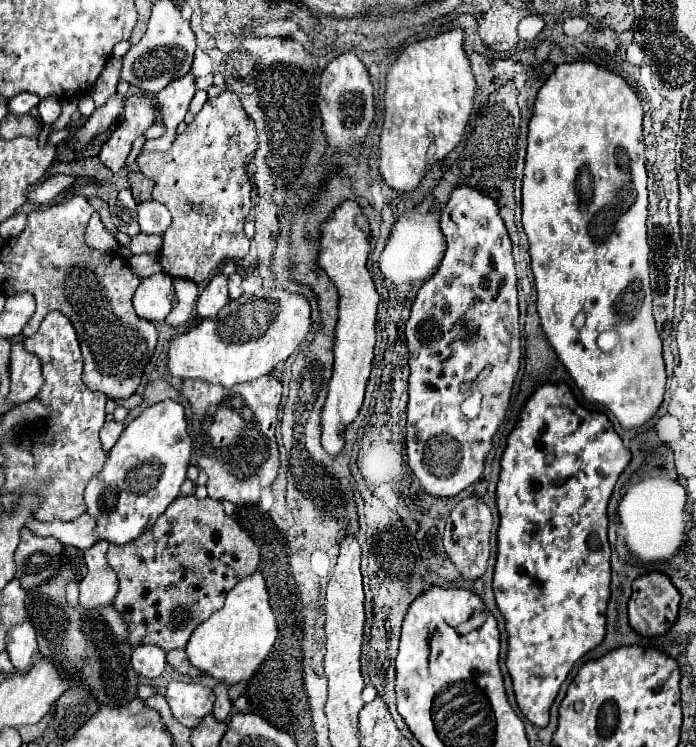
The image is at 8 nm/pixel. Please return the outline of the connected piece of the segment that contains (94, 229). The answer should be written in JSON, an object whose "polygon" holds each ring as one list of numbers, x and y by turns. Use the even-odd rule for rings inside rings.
{"polygon":[[92,217,90,219,90,227,88,227,86,239,88,239,88,245,90,247,98,247,98,251,116,251,116,247,118,247,118,241,102,225,100,217]]}

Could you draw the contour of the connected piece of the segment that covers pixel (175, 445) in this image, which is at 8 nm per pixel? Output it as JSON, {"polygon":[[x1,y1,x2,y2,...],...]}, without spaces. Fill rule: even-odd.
{"polygon":[[166,399,144,409,122,431,118,443,108,453,104,469,90,479,84,495,88,515,98,521,98,539,116,545,138,539,180,495,180,485,186,479,192,455,192,439,186,427,184,405]]}

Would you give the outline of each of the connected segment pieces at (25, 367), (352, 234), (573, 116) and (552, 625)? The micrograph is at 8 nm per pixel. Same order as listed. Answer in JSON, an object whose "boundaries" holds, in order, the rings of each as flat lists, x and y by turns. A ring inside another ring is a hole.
{"boundaries":[[[22,341,12,343,12,357,10,357,12,373,10,373,10,395,6,399,8,407,14,407,18,403,30,401,38,395,40,387,44,385,42,373,40,373,40,359,36,355,28,353,22,345]],[[344,199,320,227,320,247,316,263,338,289,338,323,334,341,334,371,328,383,328,397,322,407,322,447,330,455,344,449,344,431,358,417,364,403,364,391,372,369,376,343,376,307,378,293,366,269,370,251,368,217,356,201]],[[590,61,558,65,536,95,522,179,522,225,530,239,542,329,584,399,610,411,622,427,644,425,660,407,666,385,648,279,642,117,640,97,620,75]],[[546,381,538,385,522,407,520,421,508,435,496,489,500,527,494,595,506,619,506,667,514,683,516,701,524,717,536,727,548,725,550,705,572,665,604,639,606,605,610,599,606,503,628,461,630,451,624,447,610,419,600,411,584,409,566,383]]]}

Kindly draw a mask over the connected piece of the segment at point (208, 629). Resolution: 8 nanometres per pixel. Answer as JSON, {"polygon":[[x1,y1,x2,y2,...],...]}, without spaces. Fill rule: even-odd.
{"polygon":[[252,573,248,579,236,583,226,595,226,605,200,623,188,645,186,653,194,667,202,673,212,675,216,681,226,685,236,685,254,675,258,665,266,659,278,637,278,625,268,603,268,589,262,573]]}

